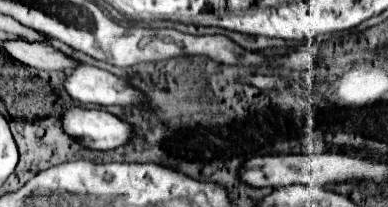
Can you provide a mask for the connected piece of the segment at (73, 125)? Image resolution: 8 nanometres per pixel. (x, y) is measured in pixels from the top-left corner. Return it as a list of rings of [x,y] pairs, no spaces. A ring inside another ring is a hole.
[[[64,108],[64,130],[92,150],[112,150],[134,138],[134,126],[106,110]]]

